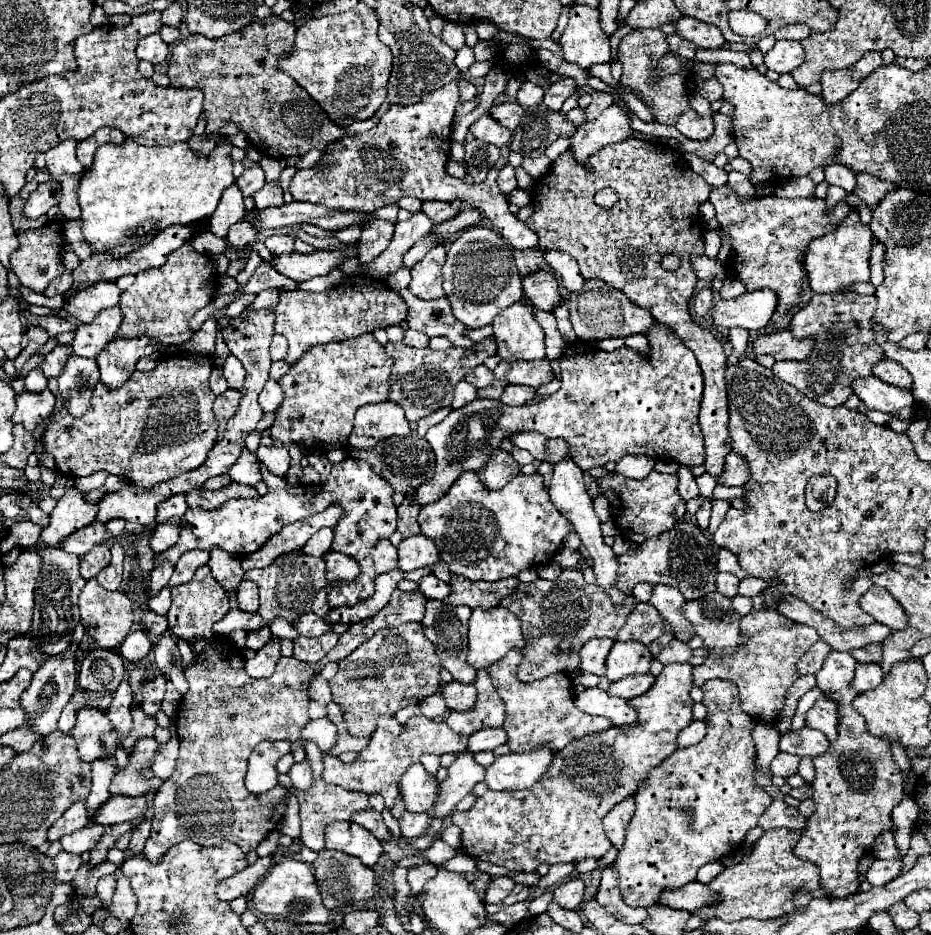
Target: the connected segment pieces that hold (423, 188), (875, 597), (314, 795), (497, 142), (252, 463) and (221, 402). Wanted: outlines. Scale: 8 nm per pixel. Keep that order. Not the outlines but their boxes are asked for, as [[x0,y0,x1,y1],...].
[[290,82,536,248],[860,586,908,632],[290,778,372,852],[470,114,512,148],[228,448,262,486],[214,390,242,440]]

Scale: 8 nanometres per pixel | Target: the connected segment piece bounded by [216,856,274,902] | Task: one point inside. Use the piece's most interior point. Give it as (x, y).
(243, 883)

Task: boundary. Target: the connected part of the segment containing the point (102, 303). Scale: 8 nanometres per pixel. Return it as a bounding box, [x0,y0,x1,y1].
[64,282,120,324]

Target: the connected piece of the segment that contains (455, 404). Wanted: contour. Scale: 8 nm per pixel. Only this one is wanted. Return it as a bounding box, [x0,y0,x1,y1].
[452,380,476,408]

